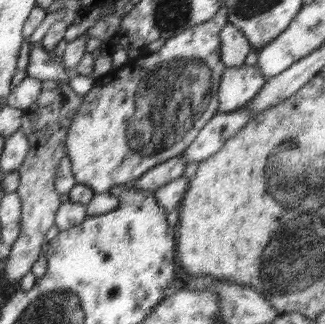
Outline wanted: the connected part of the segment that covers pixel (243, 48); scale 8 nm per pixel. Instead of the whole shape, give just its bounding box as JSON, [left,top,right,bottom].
[221,22,252,68]

